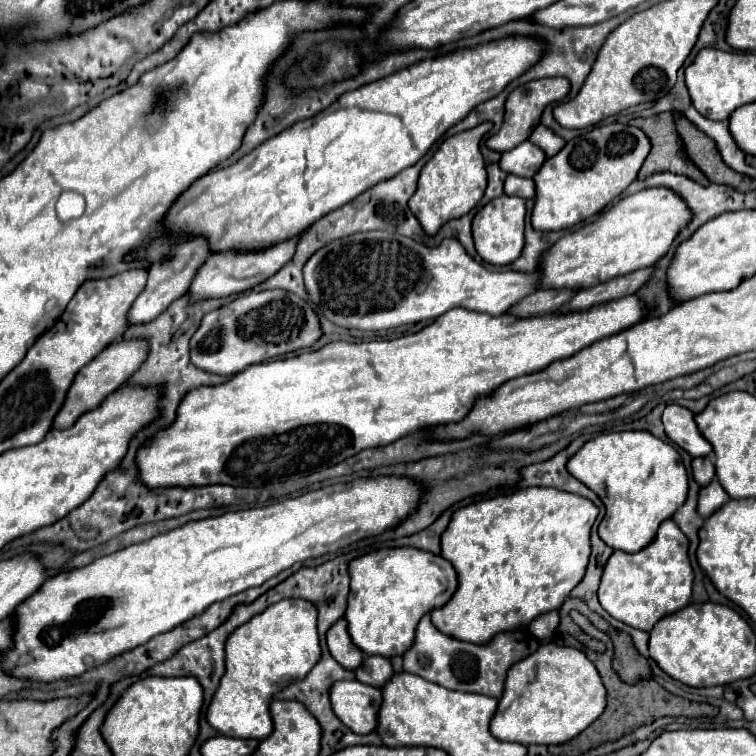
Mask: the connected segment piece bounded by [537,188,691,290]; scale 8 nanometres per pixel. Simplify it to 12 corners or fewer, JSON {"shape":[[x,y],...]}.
{"shape":[[667,188],[613,204],[541,254],[541,290],[653,266],[689,222]]}

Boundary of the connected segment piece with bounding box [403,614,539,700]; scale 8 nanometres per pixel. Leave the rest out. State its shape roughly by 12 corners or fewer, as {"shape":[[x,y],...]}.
{"shape":[[417,624],[403,668],[449,690],[503,694],[509,666],[537,650],[525,628],[487,644]]}

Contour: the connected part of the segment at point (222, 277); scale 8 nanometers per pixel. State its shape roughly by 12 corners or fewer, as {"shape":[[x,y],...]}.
{"shape":[[297,238],[263,252],[211,254],[189,300],[245,292],[279,272]]}

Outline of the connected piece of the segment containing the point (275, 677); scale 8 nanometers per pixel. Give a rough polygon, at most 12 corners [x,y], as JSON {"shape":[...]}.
{"shape":[[281,600],[229,634],[207,722],[265,740],[269,702],[321,656],[317,608]]}

